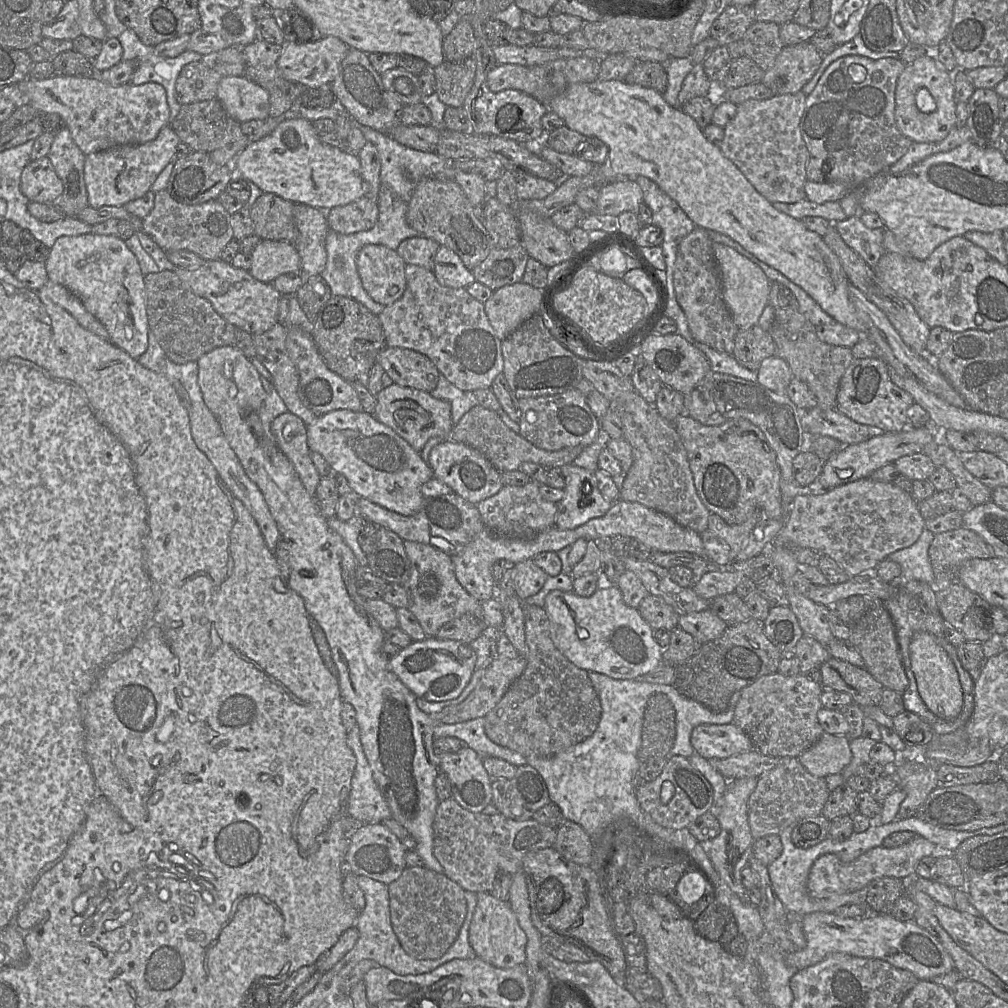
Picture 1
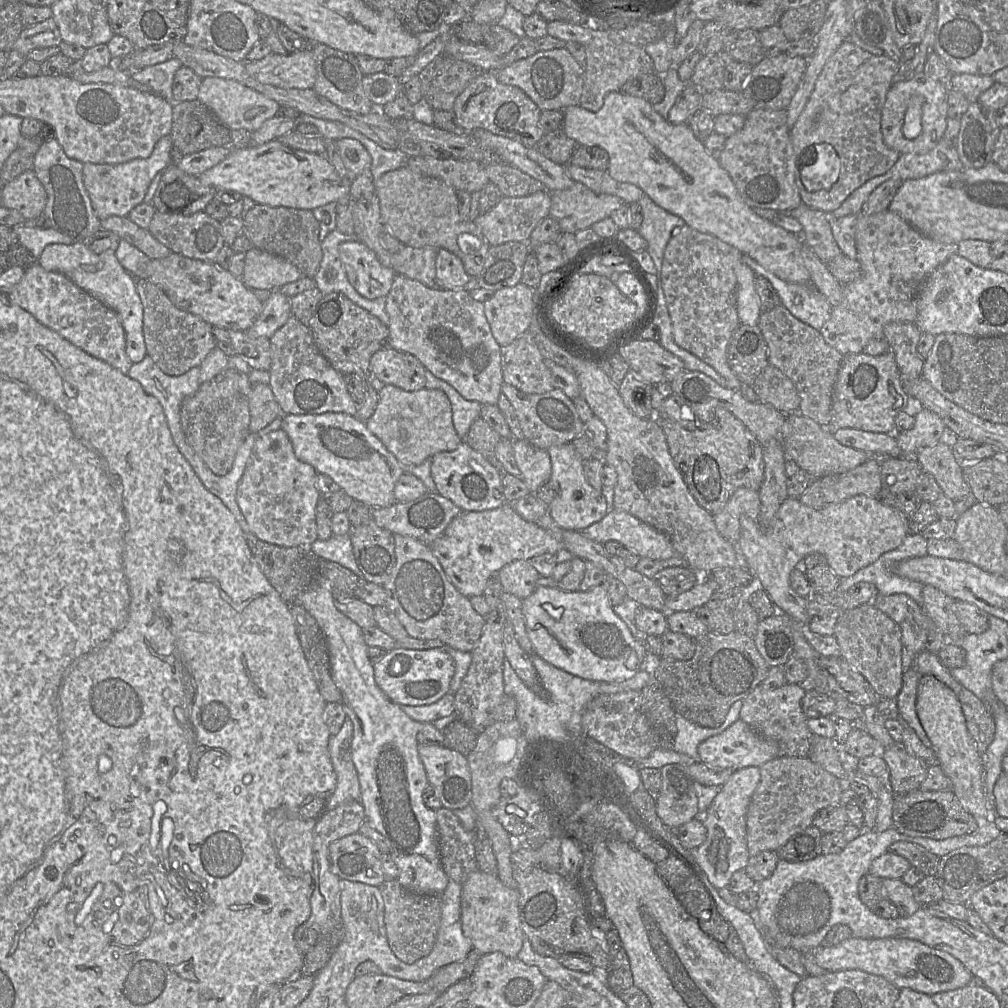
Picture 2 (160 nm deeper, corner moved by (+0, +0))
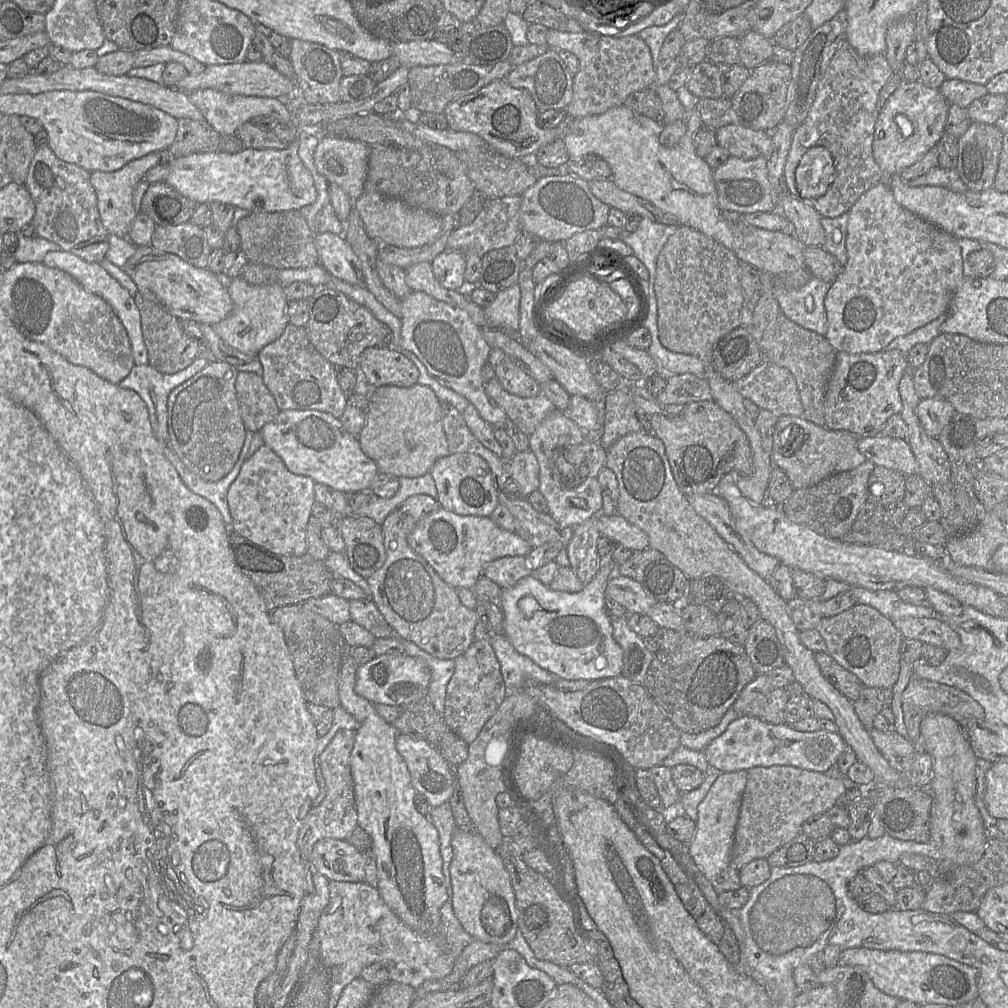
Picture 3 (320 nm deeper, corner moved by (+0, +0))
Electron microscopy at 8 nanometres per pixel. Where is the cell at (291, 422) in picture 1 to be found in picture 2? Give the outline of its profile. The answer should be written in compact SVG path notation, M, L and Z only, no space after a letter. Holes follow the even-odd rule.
M283 429L256 437L252 452L236 490L236 500L252 533L264 542L283 546L309 548L317 540L316 507L321 499L317 488L318 473L313 466L298 460L291 441Z

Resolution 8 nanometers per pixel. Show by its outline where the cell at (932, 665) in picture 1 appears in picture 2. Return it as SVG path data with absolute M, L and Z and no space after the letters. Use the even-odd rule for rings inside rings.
M923 676L918 684L916 712L920 723L932 743L936 763L952 781L952 791L962 808L971 814L977 822L978 830L975 833L958 836L964 838L964 845L985 846L996 839L1002 831L996 826L994 819L996 812L991 815L987 809L987 801L982 790L982 757L977 750L973 738L968 732L966 719L961 704L948 686L934 676Z

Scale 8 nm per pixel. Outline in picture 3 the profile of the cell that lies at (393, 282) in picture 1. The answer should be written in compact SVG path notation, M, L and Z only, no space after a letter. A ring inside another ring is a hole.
M317 233L314 244L319 264L332 276L356 286L364 286L360 261L341 235Z

